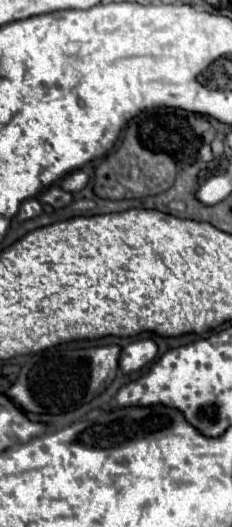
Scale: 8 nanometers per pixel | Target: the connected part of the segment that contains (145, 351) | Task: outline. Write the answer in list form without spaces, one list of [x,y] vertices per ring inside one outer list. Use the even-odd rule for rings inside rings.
[[[151,338],[135,340],[123,348],[121,368],[125,372],[135,372],[135,370],[143,368],[147,362],[151,362],[155,358],[155,354],[157,354],[157,344]]]

